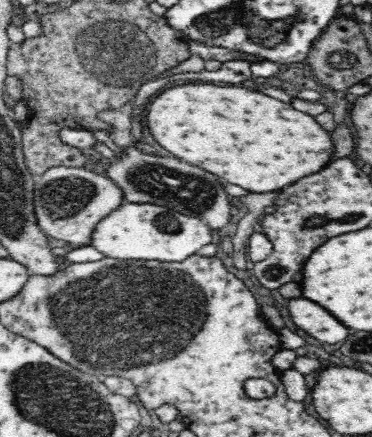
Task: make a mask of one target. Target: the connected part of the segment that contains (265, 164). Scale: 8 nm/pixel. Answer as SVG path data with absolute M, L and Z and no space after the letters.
M184 83L170 87L156 95L146 107L144 129L158 145L182 161L198 165L228 183L236 183L254 193L274 191L304 175L320 171L332 153L328 133L322 131L312 117L292 109L288 103L244 87L218 87L210 83Z

